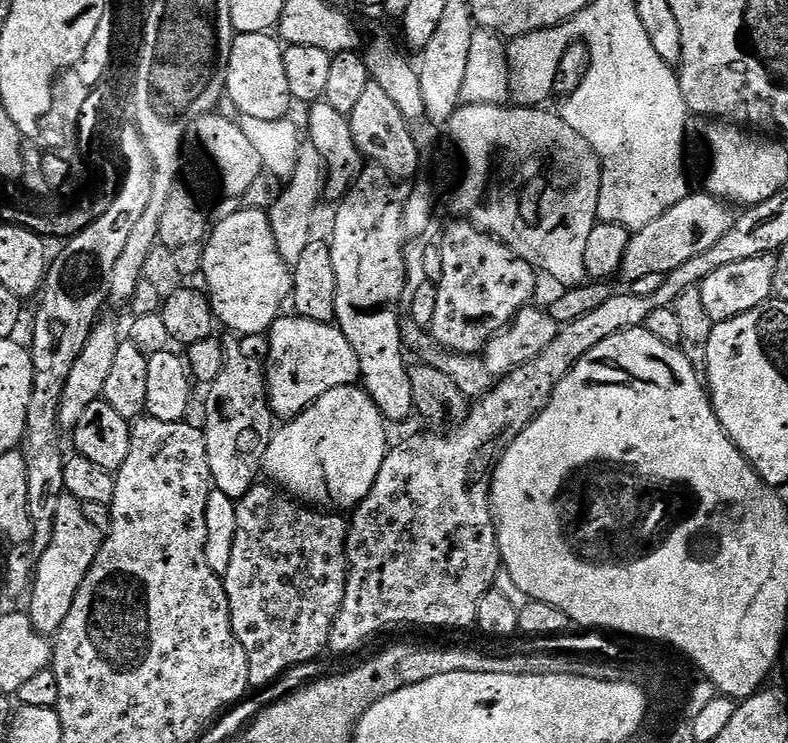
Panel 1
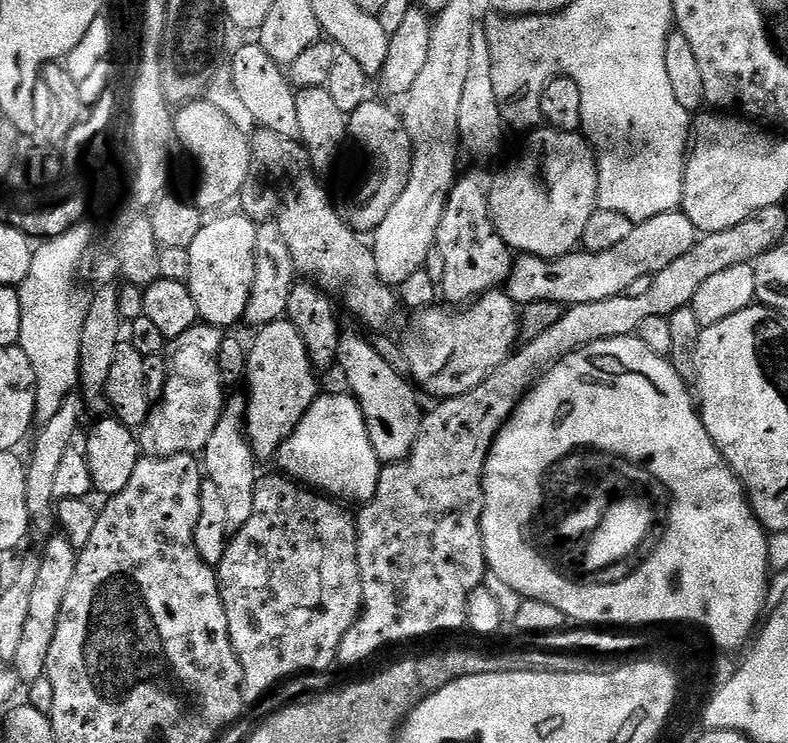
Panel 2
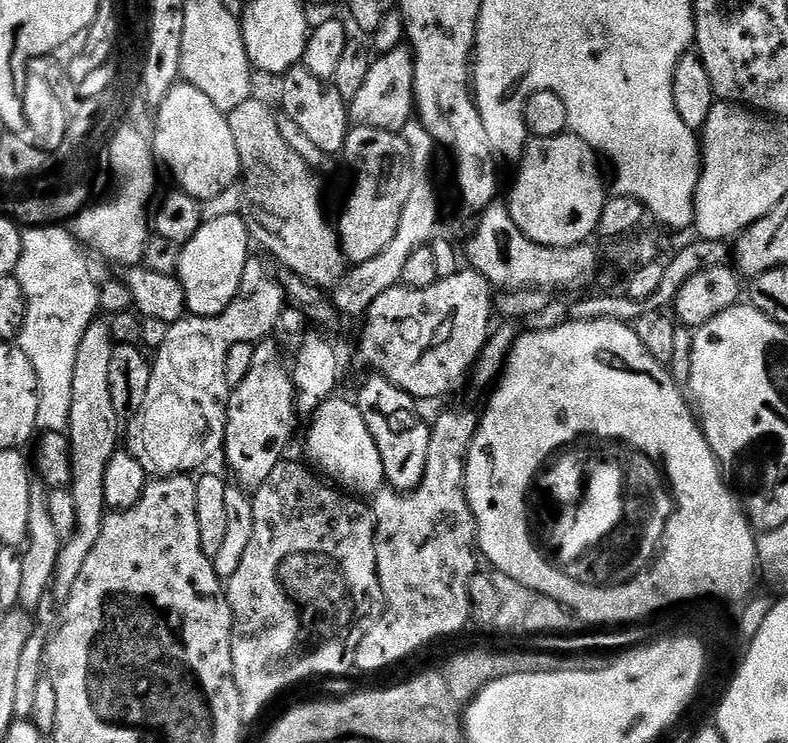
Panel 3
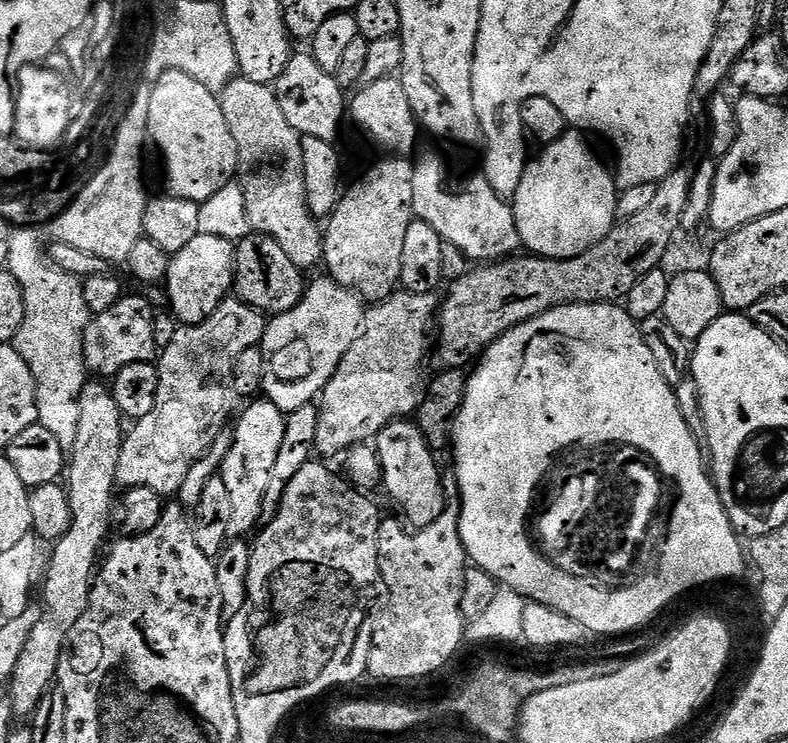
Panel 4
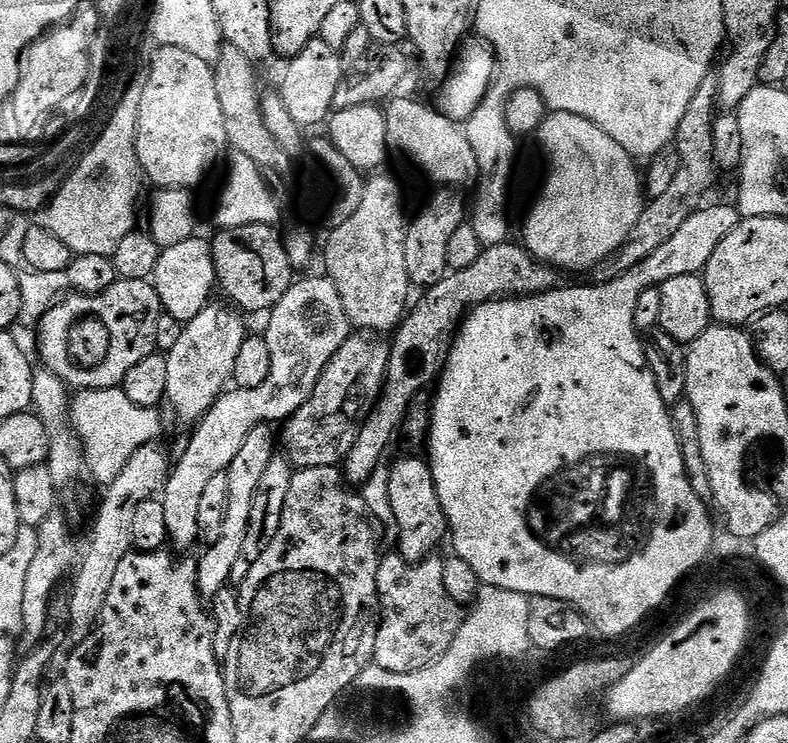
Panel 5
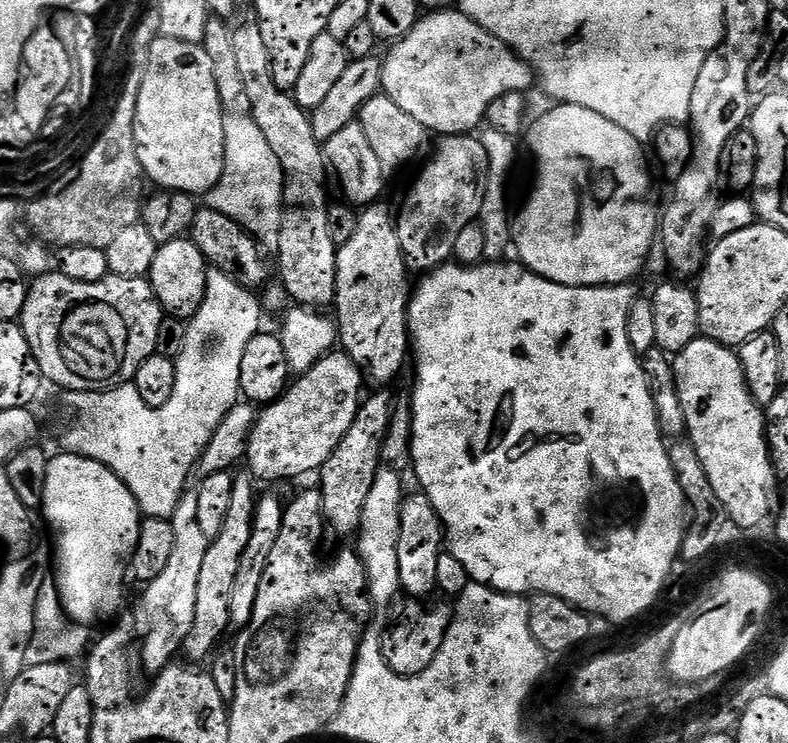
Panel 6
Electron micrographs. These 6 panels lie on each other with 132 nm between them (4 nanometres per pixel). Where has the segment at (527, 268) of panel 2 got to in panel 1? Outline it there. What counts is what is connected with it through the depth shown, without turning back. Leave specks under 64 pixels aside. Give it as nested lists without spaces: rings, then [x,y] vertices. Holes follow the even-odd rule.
[[[707,191],[689,194],[682,198],[662,218],[654,218],[650,226],[642,226],[637,232],[628,237],[626,254],[622,258],[622,264],[618,273],[619,279],[631,282],[642,278],[645,274],[662,274],[667,276],[669,272],[678,270],[682,262],[690,262],[697,254],[706,254],[726,230],[730,230],[734,219],[734,212],[723,200],[717,200],[715,196],[709,196]]]

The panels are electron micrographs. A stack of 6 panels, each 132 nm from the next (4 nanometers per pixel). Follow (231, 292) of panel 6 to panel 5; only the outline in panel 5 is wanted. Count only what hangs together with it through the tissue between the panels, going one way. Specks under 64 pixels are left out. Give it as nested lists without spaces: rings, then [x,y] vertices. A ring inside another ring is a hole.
[[[123,387],[77,391],[72,400],[72,429],[84,447],[87,475],[92,475],[101,486],[112,484],[137,450],[159,441],[160,414],[155,408],[134,406]]]

